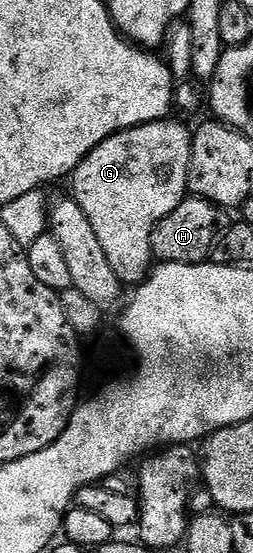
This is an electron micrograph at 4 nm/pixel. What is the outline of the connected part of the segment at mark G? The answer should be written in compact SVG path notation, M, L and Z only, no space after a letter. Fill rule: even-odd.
M173 119L156 120L117 132L111 138L99 142L99 146L95 146L95 150L91 150L91 154L87 154L87 158L83 158L83 162L79 162L79 166L71 173L72 199L76 200L83 214L87 214L87 222L91 222L91 227L99 237L99 246L103 246L103 254L107 254L107 262L111 262L111 270L115 270L125 286L136 286L149 275L155 260L151 246L153 228L160 220L167 218L175 206L184 202L189 192L193 132Z

